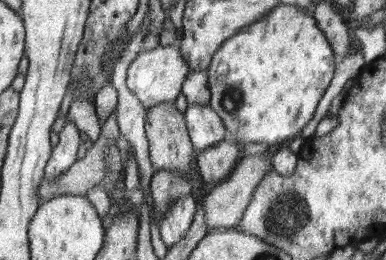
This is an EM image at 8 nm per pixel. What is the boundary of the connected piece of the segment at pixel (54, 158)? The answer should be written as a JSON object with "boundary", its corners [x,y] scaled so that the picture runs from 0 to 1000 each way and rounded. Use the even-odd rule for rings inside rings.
{"boundary":[[[174,454],[171,481],[148,523],[153,542],[132,585],[132,608],[124,612],[111,677],[111,692],[119,692],[119,700],[135,700],[150,677],[166,673],[166,662],[174,662],[199,619],[197,600],[202,592],[197,585],[202,585],[202,562],[207,562],[207,515],[202,515],[197,477]]]}

